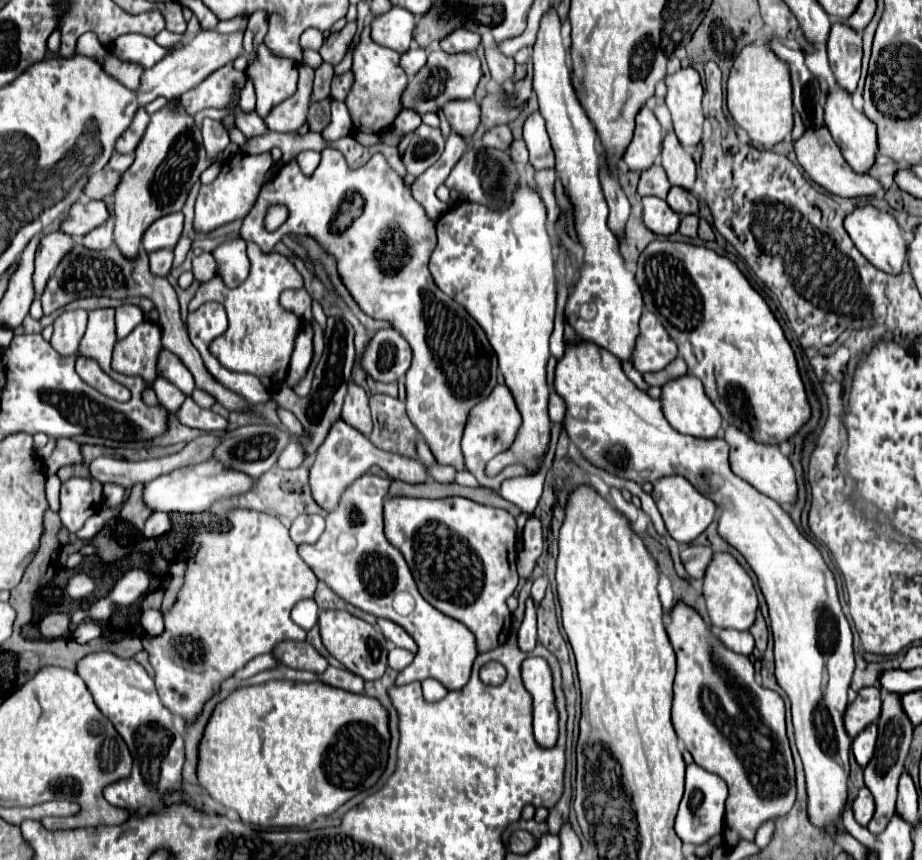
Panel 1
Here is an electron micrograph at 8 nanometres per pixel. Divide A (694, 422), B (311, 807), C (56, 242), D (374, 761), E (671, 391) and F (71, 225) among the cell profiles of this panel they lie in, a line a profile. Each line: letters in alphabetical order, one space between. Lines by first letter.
A E
B D
C
F

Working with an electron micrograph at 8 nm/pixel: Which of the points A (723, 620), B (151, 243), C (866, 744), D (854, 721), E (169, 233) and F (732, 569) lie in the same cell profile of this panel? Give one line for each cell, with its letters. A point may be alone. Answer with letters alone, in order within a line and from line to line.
A F
B E
C
D

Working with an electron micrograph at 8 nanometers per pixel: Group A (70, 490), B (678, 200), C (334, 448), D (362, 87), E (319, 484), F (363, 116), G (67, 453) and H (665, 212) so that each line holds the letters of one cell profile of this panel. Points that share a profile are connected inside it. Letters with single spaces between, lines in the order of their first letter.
A
B
C E
D F
G
H

